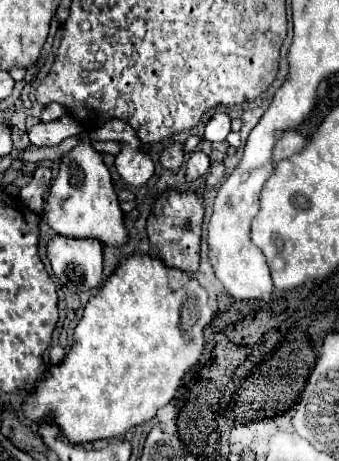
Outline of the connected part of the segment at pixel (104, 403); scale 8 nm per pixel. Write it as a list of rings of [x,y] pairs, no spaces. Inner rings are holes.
[[[148,255],[124,259],[98,295],[88,301],[84,315],[74,329],[74,343],[62,363],[48,365],[46,375],[36,381],[30,393],[26,393],[22,413],[34,431],[40,425],[50,423],[58,427],[70,443],[120,437],[130,427],[150,421],[156,411],[174,397],[184,373],[202,357],[202,331],[212,317],[214,313],[208,307],[206,289],[194,277],[190,277],[188,283],[186,273],[168,269],[160,259]]]

